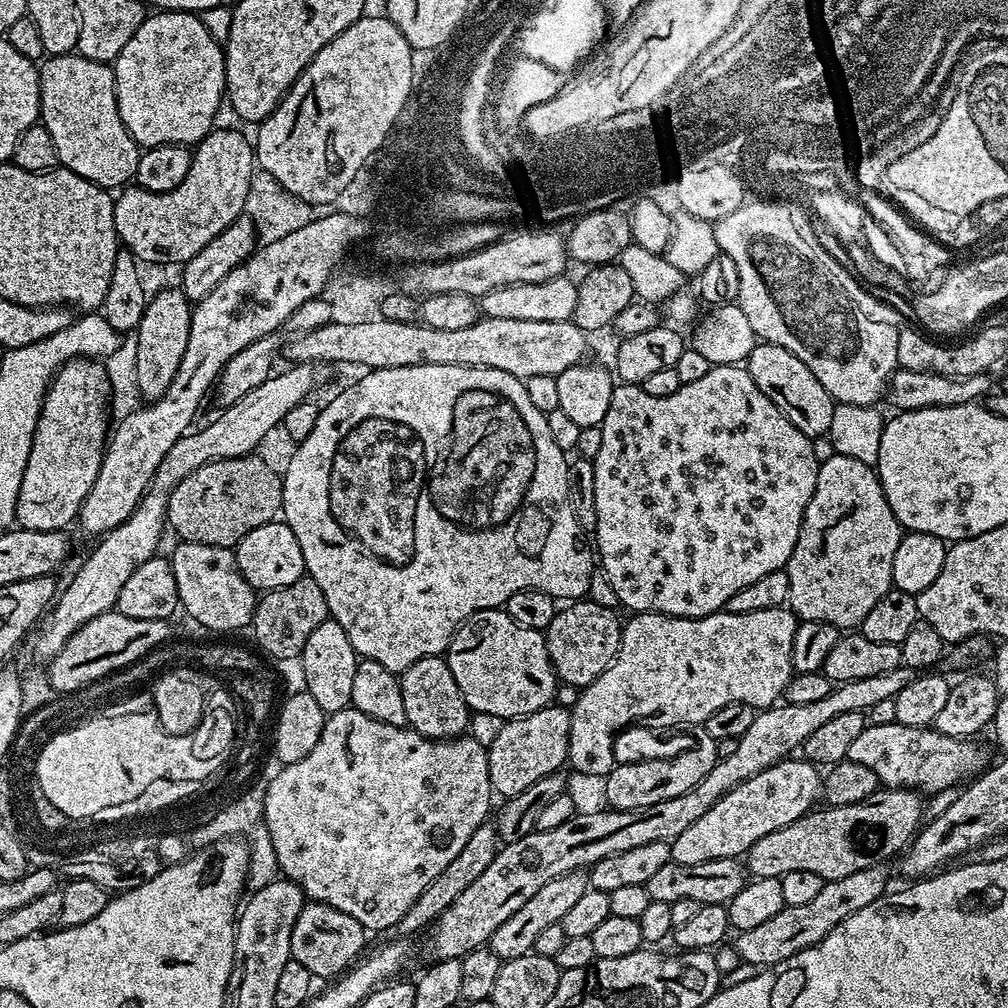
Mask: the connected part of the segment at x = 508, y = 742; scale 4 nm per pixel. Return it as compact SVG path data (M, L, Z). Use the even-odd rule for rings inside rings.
M553 702L534 714L517 716L502 726L498 738L488 747L488 765L492 791L497 797L507 798L522 794L526 786L534 786L538 778L561 771L568 764L571 711Z

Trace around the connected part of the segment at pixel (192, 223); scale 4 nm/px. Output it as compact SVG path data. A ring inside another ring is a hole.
M213 127L206 139L195 145L186 178L169 192L151 192L139 186L128 186L115 197L114 226L119 243L136 257L148 264L176 264L182 266L208 242L218 238L228 226L245 215L244 203L250 190L251 178L257 167L254 144L232 128Z

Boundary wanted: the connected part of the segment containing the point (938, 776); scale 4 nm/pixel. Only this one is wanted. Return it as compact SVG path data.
M868 724L850 745L848 759L870 766L885 788L911 788L921 794L944 792L971 781L989 767L988 752L975 739L950 738L935 727Z

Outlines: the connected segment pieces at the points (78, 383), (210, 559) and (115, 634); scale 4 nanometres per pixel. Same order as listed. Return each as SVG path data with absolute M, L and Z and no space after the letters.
M77 358L68 361L59 372L56 373L56 379L53 380L52 385L48 387L48 395L44 397L44 405L40 411L38 418L38 426L34 430L34 438L30 446L30 454L26 462L26 474L22 474L22 490L18 494L18 510L16 511L16 524L21 529L26 531L58 531L60 529L67 529L68 523L75 521L80 514L80 507L86 498L86 494L90 494L90 490L94 486L94 478L98 478L98 470L102 466L102 458L104 457L104 450L108 443L110 435L110 421L109 413L106 411L106 405L109 403L109 386L107 380L107 370L105 365L96 358Z
M177 543L177 548L170 553L172 569L174 570L174 582L178 586L179 607L192 620L197 620L204 628L212 632L236 632L239 628L247 629L252 622L252 615L256 609L258 599L257 589L246 582L246 578L240 573L240 567L236 561L236 553L232 548L219 548L218 546L206 546L205 544Z
M118 611L103 612L98 618L90 618L62 646L62 650L53 657L48 668L48 680L56 694L76 692L79 688L95 685L96 681L118 672L127 664L140 660L160 644L173 639L171 623L168 620L151 620L150 618L126 618Z

